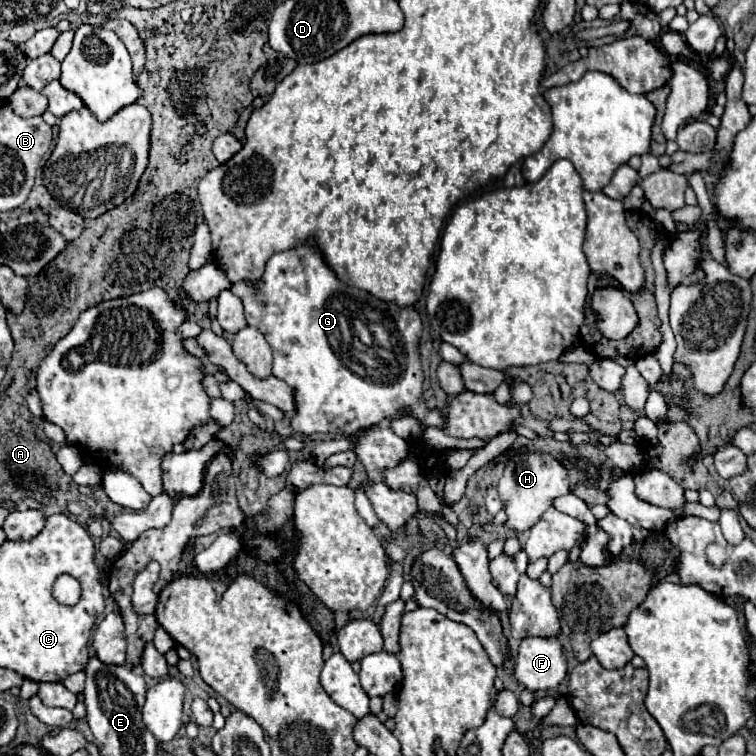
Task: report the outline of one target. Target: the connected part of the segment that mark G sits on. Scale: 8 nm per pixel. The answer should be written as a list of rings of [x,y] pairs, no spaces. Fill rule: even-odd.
[[[308,239],[288,251],[274,253],[268,259],[266,271],[258,281],[238,281],[230,287],[230,291],[242,299],[246,323],[262,331],[266,341],[270,343],[274,353],[272,375],[286,381],[292,387],[296,415],[290,419],[290,423],[294,431],[302,435],[354,435],[386,417],[400,417],[402,409],[406,409],[410,417],[414,417],[422,425],[424,431],[428,427],[444,429],[448,425],[446,415],[442,415],[438,407],[430,409],[424,399],[424,371],[418,351],[422,335],[420,313],[414,307],[400,307],[392,301],[382,301],[364,289],[350,289],[326,263],[314,239]],[[356,321],[362,323],[362,331],[366,329],[370,339],[358,337],[360,329],[356,327]],[[366,347],[380,347],[384,351],[366,351]]]

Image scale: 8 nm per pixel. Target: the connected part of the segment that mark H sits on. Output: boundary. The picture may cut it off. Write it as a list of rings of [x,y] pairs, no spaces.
[[[522,451],[514,453],[506,461],[504,475],[498,483],[498,493],[502,503],[506,505],[508,521],[506,525],[514,529],[516,533],[532,527],[542,513],[554,503],[556,497],[566,495],[570,491],[570,479],[568,479],[568,469],[550,453],[534,453],[534,451]]]

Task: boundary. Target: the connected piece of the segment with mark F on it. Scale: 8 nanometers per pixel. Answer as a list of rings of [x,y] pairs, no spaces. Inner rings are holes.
[[[526,637],[514,665],[516,679],[530,691],[556,689],[566,677],[566,655],[558,637]]]

